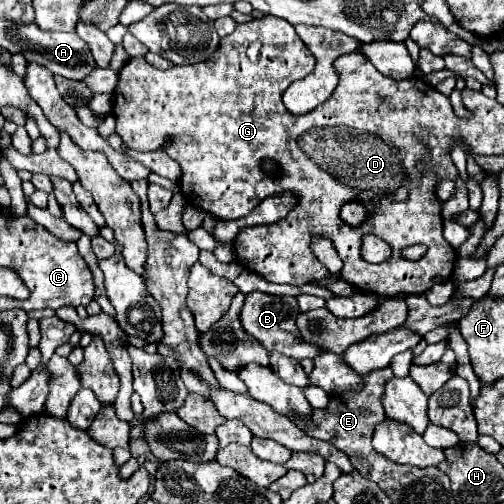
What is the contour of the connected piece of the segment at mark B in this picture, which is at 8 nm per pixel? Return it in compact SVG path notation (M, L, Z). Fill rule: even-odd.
M251 292L245 296L245 304L241 308L241 324L267 352L281 352L289 358L303 360L303 358L315 358L323 352L319 346L305 346L305 342L299 336L299 328L295 324L299 316L299 306L295 296L271 296L265 292Z

